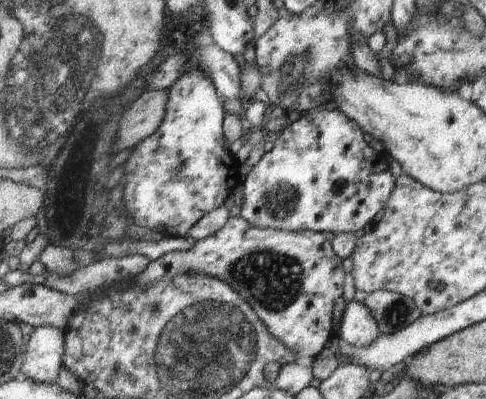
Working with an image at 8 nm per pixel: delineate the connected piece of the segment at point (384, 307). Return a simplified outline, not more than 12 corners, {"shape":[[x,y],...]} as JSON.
{"shape":[[376,290],[361,303],[380,334],[404,329],[420,317],[414,302]]}

